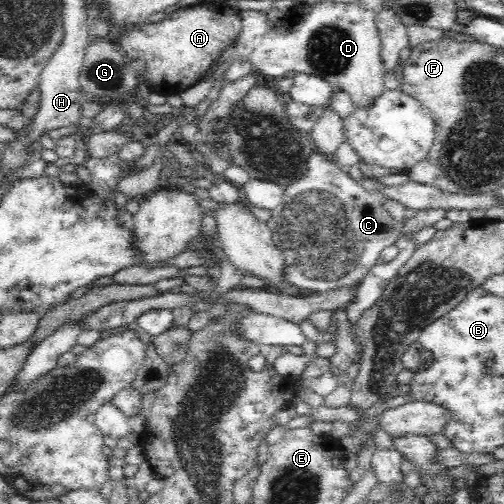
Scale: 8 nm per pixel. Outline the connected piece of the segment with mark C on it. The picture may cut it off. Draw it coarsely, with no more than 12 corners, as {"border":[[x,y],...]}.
{"border":[[314,152],[267,222],[289,289],[359,287],[405,224]]}

